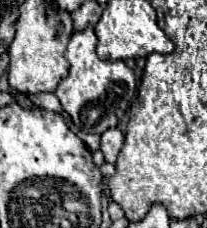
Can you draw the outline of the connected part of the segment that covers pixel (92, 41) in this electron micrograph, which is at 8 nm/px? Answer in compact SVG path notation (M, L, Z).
M86 28L70 38L66 60L70 62L70 72L58 84L56 96L74 126L84 134L102 134L106 128L116 128L130 106L130 98L136 96L134 72L122 60L108 62L96 56L96 36L92 28Z

